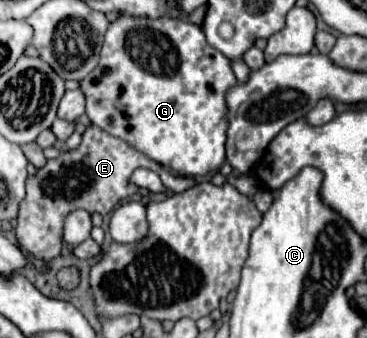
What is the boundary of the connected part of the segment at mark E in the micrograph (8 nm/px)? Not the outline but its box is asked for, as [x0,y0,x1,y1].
[16,125,194,261]

